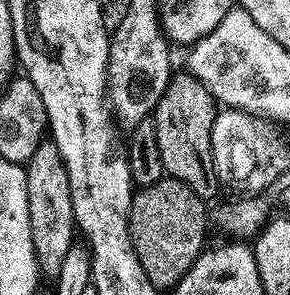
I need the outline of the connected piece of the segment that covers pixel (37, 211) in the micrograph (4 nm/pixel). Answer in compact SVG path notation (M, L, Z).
M44 139L39 143L37 151L34 152L26 165L26 195L29 196L29 222L32 229L34 250L37 252L40 271L42 273L58 275L69 248L75 244L73 234L77 232L75 225L75 213L72 210L72 194L69 192L68 170L64 166L63 157L52 139Z

